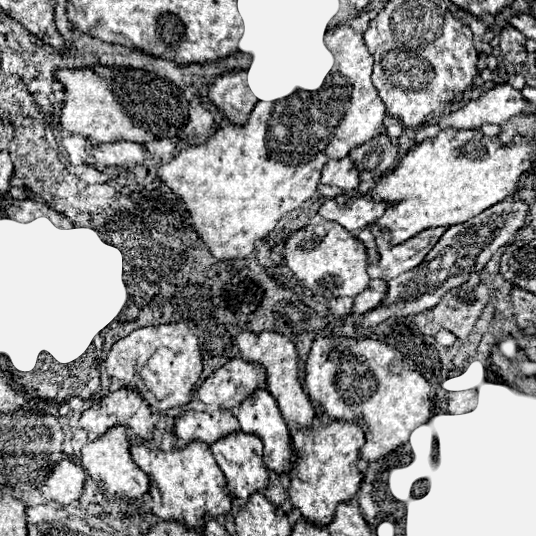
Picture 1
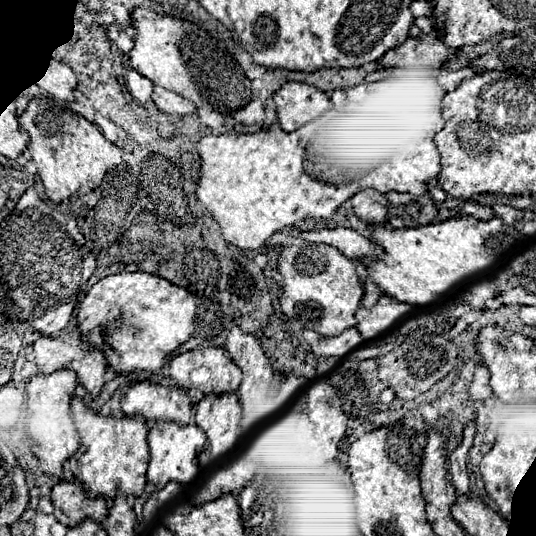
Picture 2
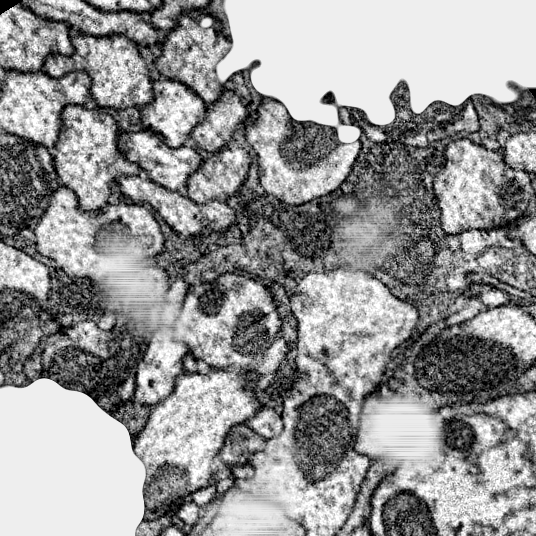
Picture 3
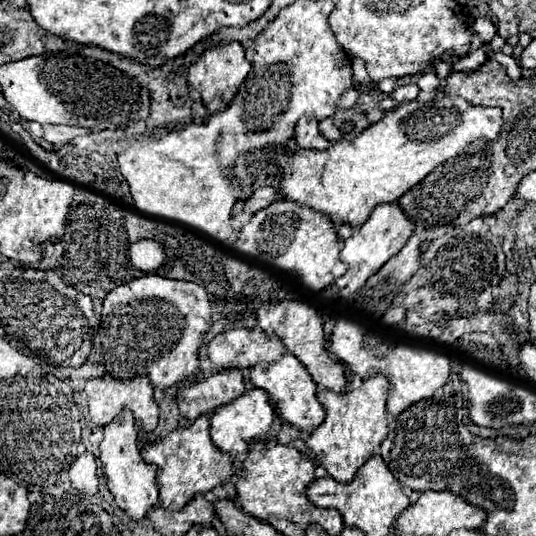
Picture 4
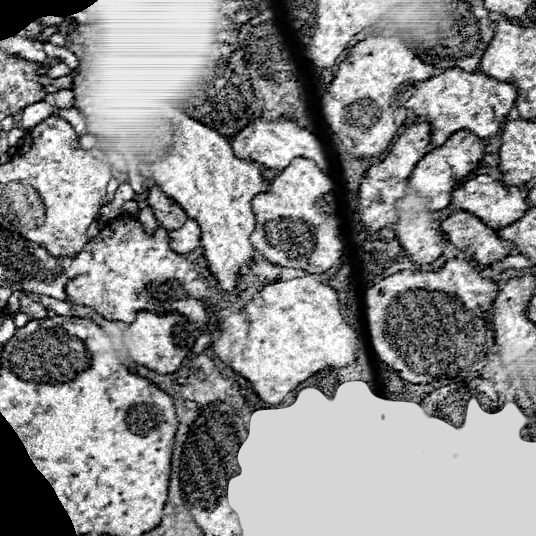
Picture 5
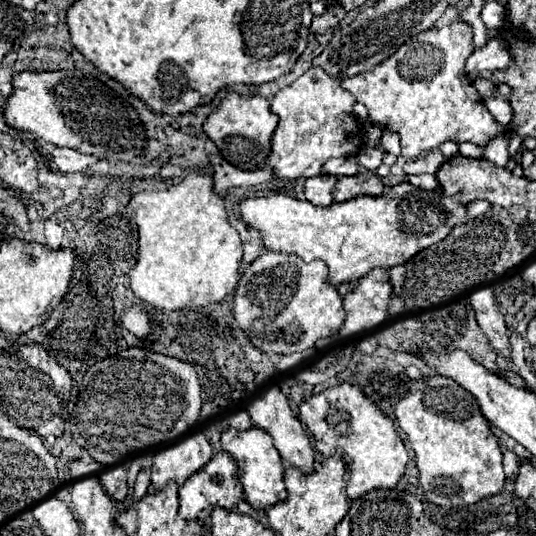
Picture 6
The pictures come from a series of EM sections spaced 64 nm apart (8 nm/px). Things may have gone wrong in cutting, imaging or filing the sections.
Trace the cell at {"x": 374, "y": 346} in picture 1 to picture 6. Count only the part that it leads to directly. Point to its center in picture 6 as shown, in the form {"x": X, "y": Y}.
{"x": 345, "y": 422}

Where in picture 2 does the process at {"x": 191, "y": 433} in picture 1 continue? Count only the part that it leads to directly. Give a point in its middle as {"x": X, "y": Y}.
{"x": 146, "y": 399}

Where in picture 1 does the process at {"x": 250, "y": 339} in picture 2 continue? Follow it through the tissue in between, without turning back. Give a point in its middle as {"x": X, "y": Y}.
{"x": 279, "y": 356}

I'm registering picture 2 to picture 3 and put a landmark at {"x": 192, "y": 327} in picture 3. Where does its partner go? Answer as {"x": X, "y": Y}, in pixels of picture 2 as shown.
{"x": 335, "y": 313}

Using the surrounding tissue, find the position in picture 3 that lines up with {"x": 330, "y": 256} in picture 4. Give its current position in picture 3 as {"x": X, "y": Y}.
{"x": 193, "y": 337}

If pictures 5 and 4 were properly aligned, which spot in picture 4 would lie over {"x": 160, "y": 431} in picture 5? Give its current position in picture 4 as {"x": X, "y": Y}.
{"x": 130, "y": 49}

